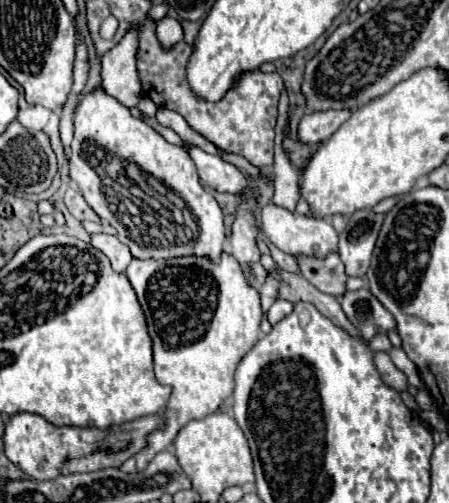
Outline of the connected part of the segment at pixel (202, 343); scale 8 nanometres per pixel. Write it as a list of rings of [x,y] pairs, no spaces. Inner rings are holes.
[[[223,252],[219,264],[195,256],[179,260],[137,260],[127,268],[127,278],[143,308],[153,342],[153,370],[159,384],[173,388],[163,410],[163,426],[147,436],[141,452],[121,468],[139,472],[151,458],[165,450],[175,434],[189,422],[205,418],[233,394],[233,372],[239,360],[255,346],[261,324],[259,292],[247,284],[239,262]]]

